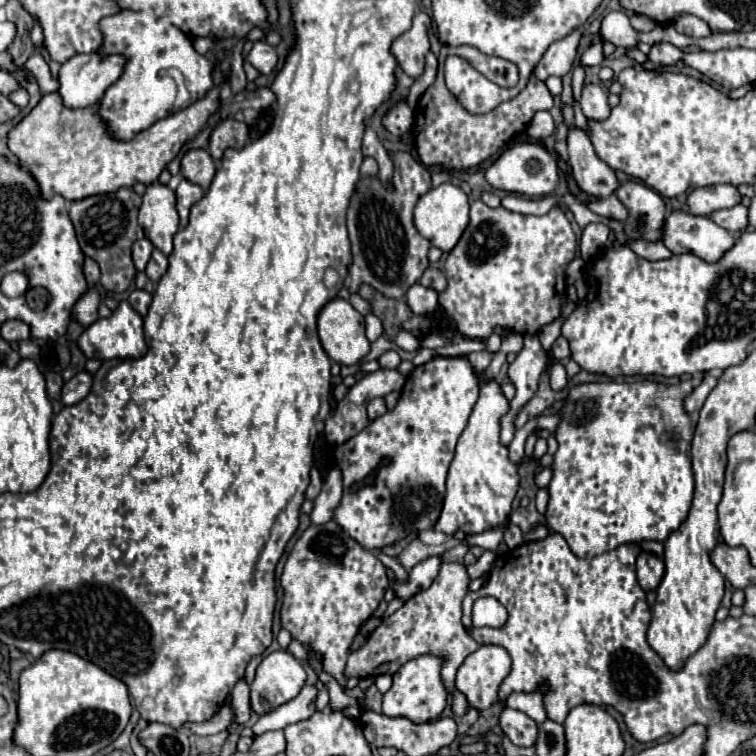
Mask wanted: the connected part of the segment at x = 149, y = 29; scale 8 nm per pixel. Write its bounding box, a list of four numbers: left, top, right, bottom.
[100,9,212,139]

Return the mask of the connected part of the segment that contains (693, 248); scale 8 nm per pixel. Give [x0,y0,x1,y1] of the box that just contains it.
[662,211,734,263]

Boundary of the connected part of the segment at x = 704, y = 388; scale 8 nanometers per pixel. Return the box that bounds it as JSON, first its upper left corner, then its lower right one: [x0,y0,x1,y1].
[684,375,716,413]

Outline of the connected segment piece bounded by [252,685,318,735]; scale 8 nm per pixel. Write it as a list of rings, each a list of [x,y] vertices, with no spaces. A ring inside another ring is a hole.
[[[314,685],[302,687],[302,691],[292,701],[280,705],[268,715],[262,715],[252,727],[254,735],[262,735],[272,729],[284,729],[290,723],[298,723],[312,717],[316,713],[316,705],[314,705],[316,697],[318,697],[318,689]]]

